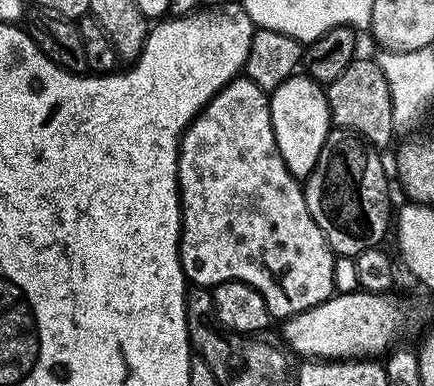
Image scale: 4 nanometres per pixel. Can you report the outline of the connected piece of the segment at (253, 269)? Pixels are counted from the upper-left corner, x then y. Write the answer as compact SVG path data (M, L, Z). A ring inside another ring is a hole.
M245 77L232 79L230 84L222 88L190 122L189 127L182 132L182 142L178 148L178 194L182 201L182 242L178 245L178 252L182 262L182 272L191 284L213 289L217 283L233 279L247 283L249 287L256 288L262 294L268 305L268 313L279 321L285 321L292 315L307 311L309 307L320 305L325 299L329 299L335 294L334 262L336 262L336 256L330 250L320 225L316 225L316 221L312 221L312 213L308 213L303 184L286 168L284 157L280 157L280 149L276 145L276 137L270 120L270 101L267 92L260 90L252 80Z

